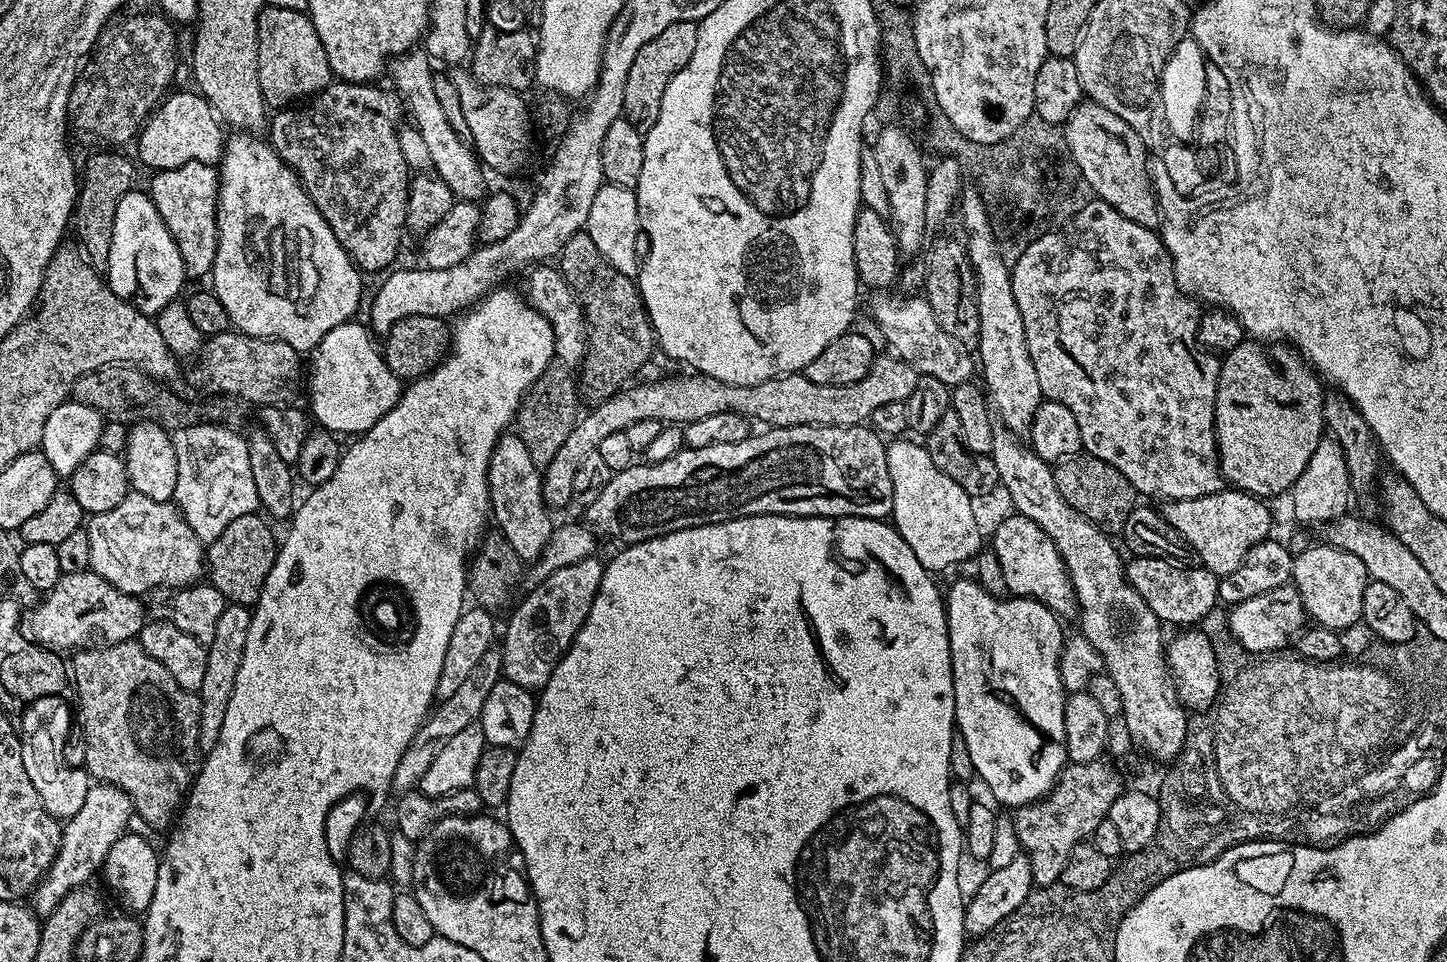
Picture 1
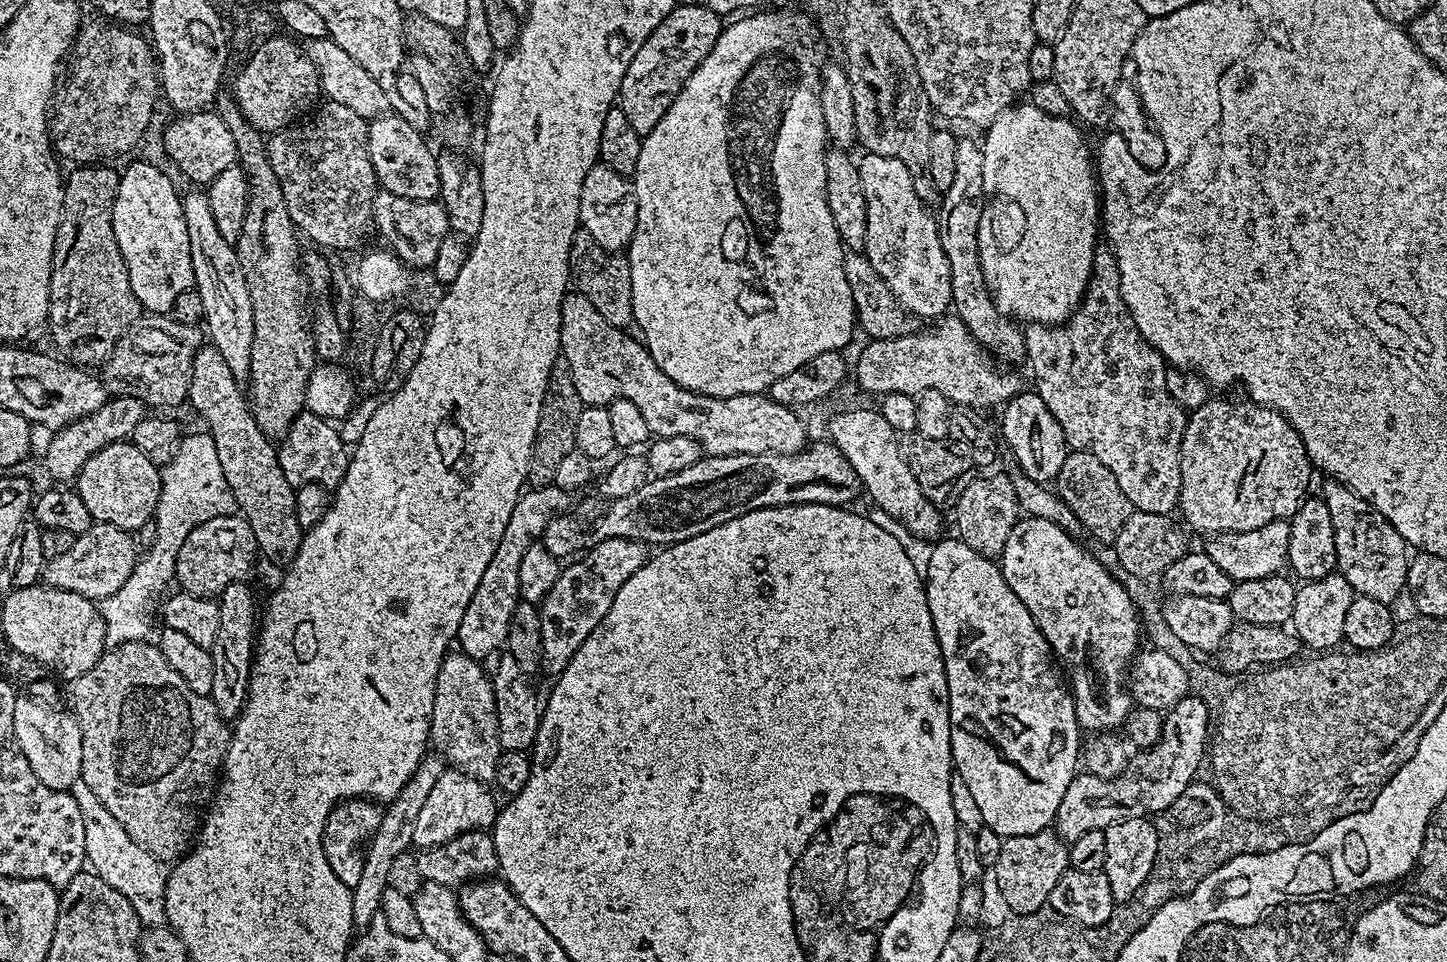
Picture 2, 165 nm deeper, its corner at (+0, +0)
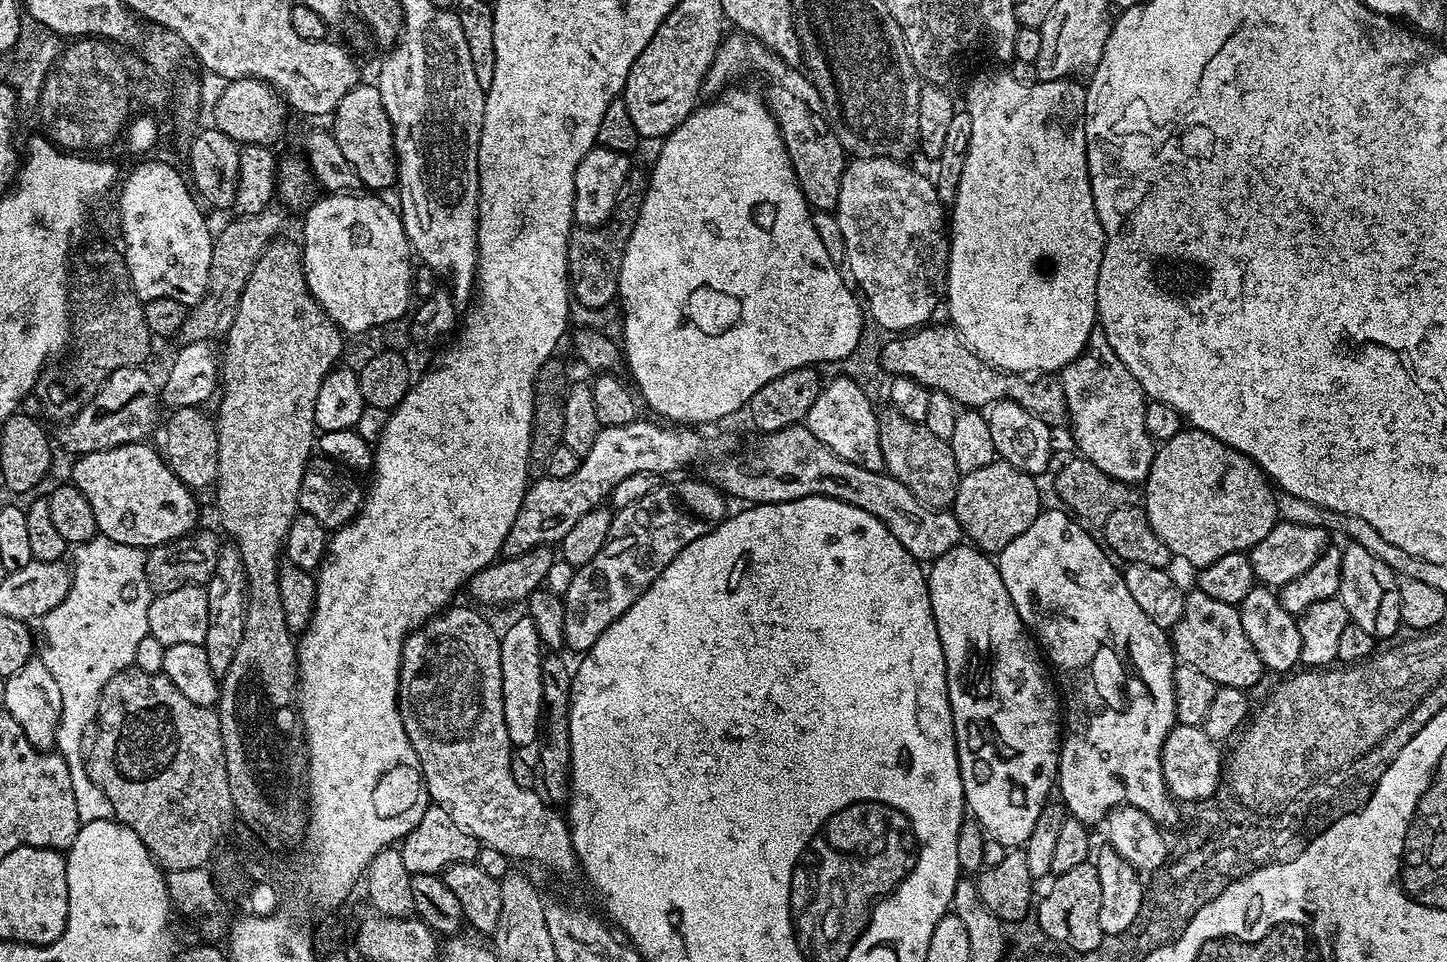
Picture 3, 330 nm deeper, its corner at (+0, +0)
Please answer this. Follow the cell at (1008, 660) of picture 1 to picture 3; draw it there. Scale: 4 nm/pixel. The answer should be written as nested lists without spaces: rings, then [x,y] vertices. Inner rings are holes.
[[[961,542],[955,548],[946,550],[936,560],[931,561],[927,569],[928,593],[930,606],[934,614],[934,622],[938,626],[938,638],[942,642],[942,654],[946,658],[946,674],[948,675],[948,701],[952,707],[952,721],[956,735],[956,753],[960,763],[960,777],[964,787],[964,803],[967,811],[980,823],[980,827],[991,839],[1002,842],[1006,846],[1022,846],[1030,838],[1030,830],[1034,830],[1034,822],[1038,822],[1038,814],[1042,814],[1045,804],[1049,803],[1054,785],[1058,780],[1060,770],[1060,746],[1062,743],[1062,704],[1058,699],[1057,689],[1050,679],[1045,657],[1025,628],[1018,610],[1014,610],[1014,602],[1006,590],[1006,582],[1002,582],[997,561],[991,555],[985,554],[979,548],[968,542]]]

